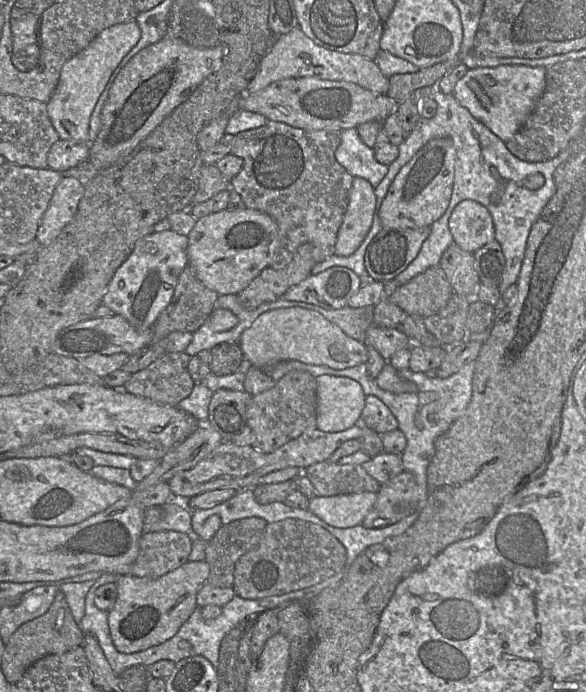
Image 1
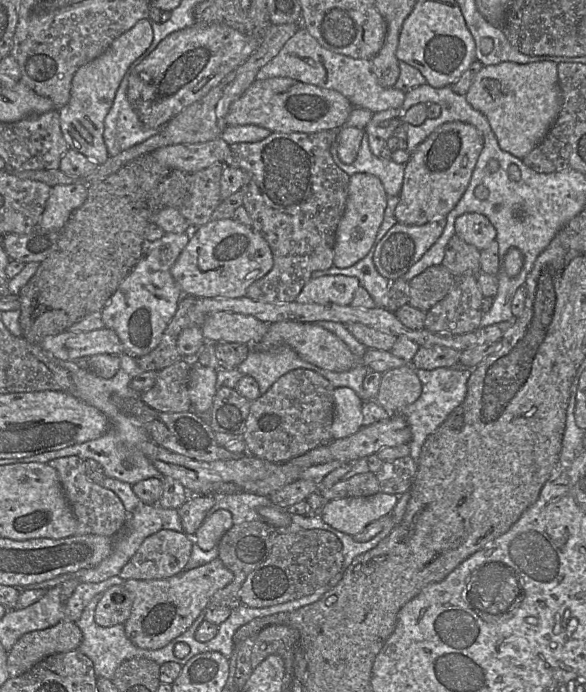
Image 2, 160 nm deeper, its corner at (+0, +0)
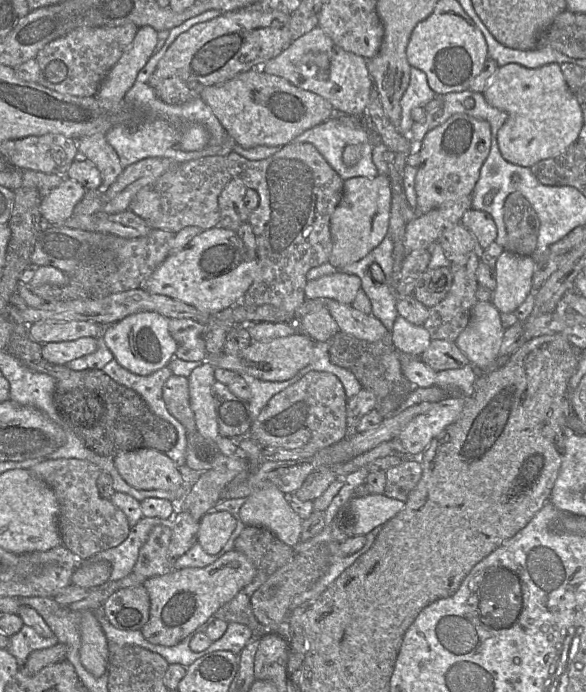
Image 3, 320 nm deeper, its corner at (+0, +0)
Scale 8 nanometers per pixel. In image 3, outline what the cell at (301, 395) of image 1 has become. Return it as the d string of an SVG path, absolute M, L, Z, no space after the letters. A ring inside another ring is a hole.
M308 371L268 401L259 416L252 421L247 436L261 448L318 451L348 435L347 401L344 387L335 375Z

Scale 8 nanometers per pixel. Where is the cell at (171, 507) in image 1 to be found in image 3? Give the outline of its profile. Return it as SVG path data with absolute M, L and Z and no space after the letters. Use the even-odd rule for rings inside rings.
M143 516L129 530L127 538L118 546L100 551L87 559L80 559L80 562L107 560L112 565L109 577L111 581L117 581L132 572L137 561L139 550L148 538L152 528L163 524L165 520L158 517Z

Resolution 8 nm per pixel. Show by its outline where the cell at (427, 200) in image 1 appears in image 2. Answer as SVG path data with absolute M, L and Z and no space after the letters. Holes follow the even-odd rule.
M448 122L434 130L411 153L404 167L404 177L394 215L398 223L424 225L445 218L467 189L477 159L483 149L483 138L467 123Z

